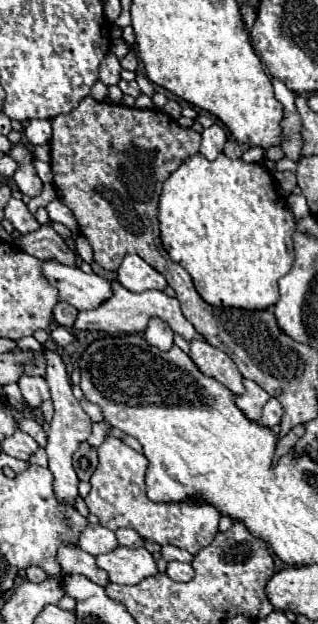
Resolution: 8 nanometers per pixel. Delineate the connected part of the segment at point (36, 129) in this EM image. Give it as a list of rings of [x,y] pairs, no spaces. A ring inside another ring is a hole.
[[[33,119],[27,129],[25,137],[29,139],[31,145],[43,145],[51,141],[51,121],[49,119]]]

